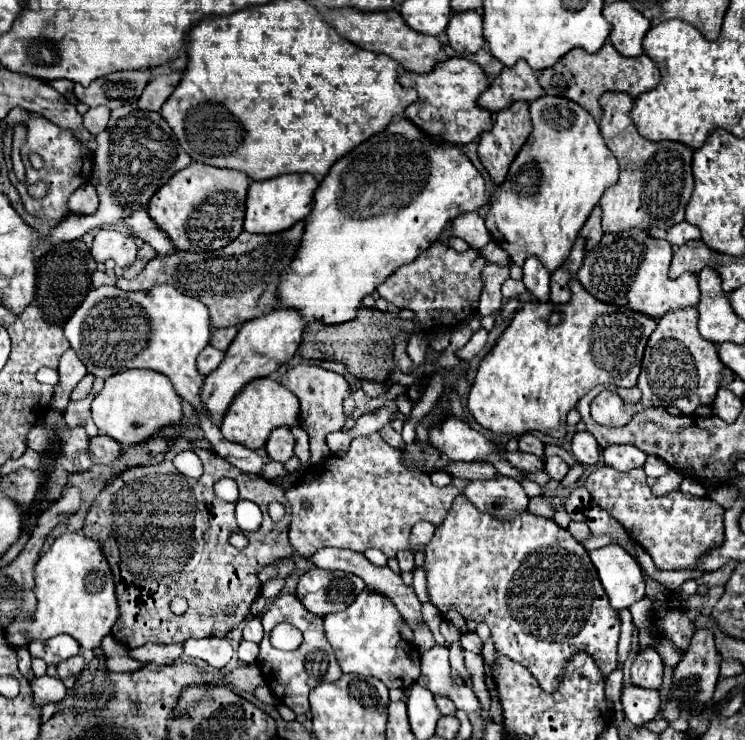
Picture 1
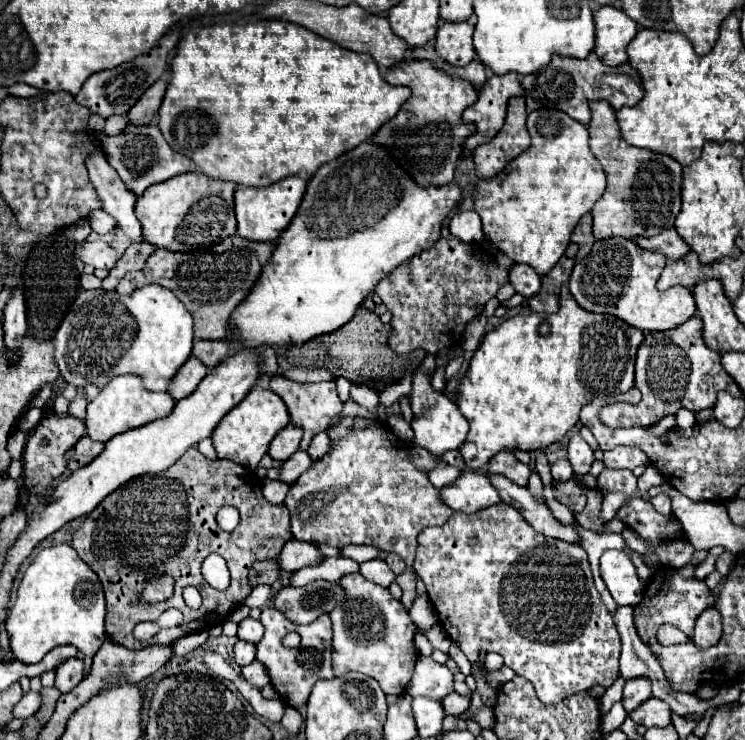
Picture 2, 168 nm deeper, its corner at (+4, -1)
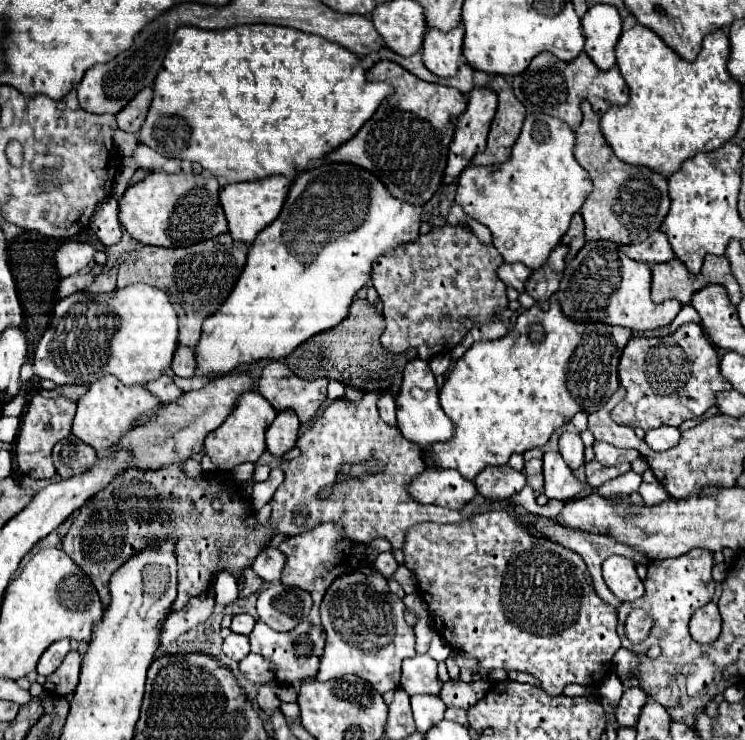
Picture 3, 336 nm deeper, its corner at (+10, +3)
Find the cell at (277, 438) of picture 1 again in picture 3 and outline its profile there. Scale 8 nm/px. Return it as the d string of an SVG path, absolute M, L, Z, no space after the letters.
M292 410L278 412L276 420L270 424L270 428L266 432L268 452L272 456L280 458L288 450L292 450L298 440L298 428L300 428L300 422L298 422L296 412L292 412Z

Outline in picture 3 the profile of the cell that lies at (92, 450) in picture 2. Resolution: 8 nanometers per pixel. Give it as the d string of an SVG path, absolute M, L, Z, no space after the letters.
M68 436L64 440L60 440L54 450L52 450L52 460L56 466L56 472L60 478L72 478L78 476L86 470L92 468L92 464L96 462L96 452L94 448L86 446L82 440L78 440L76 436Z

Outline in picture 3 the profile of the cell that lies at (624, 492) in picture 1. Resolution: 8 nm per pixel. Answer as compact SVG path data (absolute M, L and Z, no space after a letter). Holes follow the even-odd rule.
M596 460L592 462L586 462L586 478L588 478L588 484L590 486L602 486L604 482L620 476L620 474L626 474L630 468L628 462L624 462L622 466L616 466L616 468L604 468L602 464L598 464ZM622 468L622 470L620 470Z

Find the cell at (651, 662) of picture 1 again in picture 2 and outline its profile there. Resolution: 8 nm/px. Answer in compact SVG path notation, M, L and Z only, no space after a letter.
M632 678L624 686L622 704L626 712L630 712L630 708L636 708L640 702L648 700L650 696L652 696L652 682L648 678Z

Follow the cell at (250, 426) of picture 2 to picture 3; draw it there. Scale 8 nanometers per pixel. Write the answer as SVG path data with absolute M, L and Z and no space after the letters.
M258 392L242 394L236 408L222 422L222 426L218 426L214 432L210 432L206 436L204 450L206 450L208 458L212 460L212 464L218 470L232 470L234 466L244 464L244 462L256 464L256 460L266 450L266 438L264 438L266 426L270 426L274 422L274 418L276 418L276 410L270 406L270 402L264 396L260 396Z

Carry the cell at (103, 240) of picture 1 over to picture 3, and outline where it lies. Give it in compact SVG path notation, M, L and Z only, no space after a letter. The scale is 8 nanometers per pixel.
M64 242L54 256L58 276L68 278L72 274L78 274L82 268L90 264L94 252L94 246L88 242Z

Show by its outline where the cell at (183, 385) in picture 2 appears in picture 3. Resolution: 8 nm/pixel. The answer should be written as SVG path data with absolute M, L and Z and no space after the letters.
M160 376L160 378L152 380L152 382L148 382L146 388L148 388L148 392L150 392L152 396L158 396L160 402L172 402L172 400L176 400L176 398L180 398L180 396L184 394L184 392L174 384L174 380L172 380L170 376Z

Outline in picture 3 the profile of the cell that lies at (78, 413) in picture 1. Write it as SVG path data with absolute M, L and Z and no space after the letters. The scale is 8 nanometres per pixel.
M66 385L60 388L60 394L62 396L68 396L72 400L78 400L80 396L83 396L88 390L87 386L83 385Z

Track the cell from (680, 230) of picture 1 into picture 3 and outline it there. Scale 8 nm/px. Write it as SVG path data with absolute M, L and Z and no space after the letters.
M652 232L642 244L630 244L630 246L622 246L622 252L636 260L636 262L644 262L644 264L660 264L660 262L668 262L674 258L674 252L670 248L670 242L666 238L664 232Z

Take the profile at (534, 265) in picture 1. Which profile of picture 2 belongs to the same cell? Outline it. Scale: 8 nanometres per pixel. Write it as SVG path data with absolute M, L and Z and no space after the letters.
M516 264L510 270L510 282L516 288L516 292L524 298L532 298L540 292L540 276L528 264Z

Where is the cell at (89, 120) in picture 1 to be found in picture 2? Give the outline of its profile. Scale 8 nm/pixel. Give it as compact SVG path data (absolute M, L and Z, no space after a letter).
M110 116L106 118L106 124L104 124L104 134L116 134L116 132L122 132L124 130L124 116Z

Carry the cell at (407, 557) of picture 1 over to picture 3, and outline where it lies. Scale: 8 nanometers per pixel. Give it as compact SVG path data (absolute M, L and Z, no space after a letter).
M380 552L378 558L376 558L376 562L374 562L374 566L376 566L376 570L378 570L384 578L388 578L388 580L392 578L392 574L394 574L396 568L398 568L392 552Z

